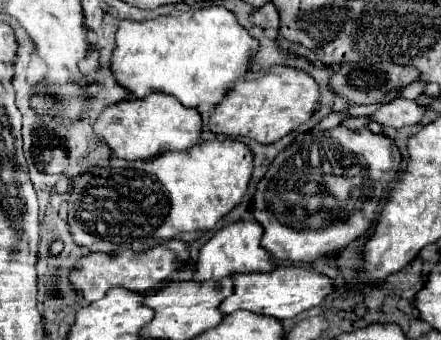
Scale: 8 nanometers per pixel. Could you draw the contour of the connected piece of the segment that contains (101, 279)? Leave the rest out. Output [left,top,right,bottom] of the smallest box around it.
[68,246,180,302]

